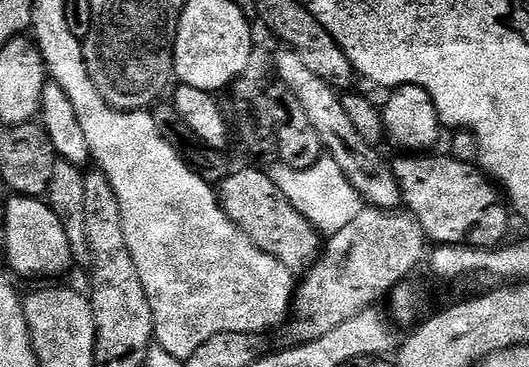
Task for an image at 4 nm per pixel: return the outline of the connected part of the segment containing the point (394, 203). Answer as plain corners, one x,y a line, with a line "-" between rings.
280,48
276,54
276,74
279,85
290,88
294,96
298,96
298,101
302,103
302,109
306,112
310,124
314,127
314,132
322,140
327,157
342,168
346,180
354,184
354,188
360,193
361,199
373,210
399,211
402,206
398,180
394,176
391,165
379,153
377,147
366,144
362,136
354,128
354,124
348,119
346,108
342,108
342,97
338,91
322,76
318,76
298,56
298,52
287,48

